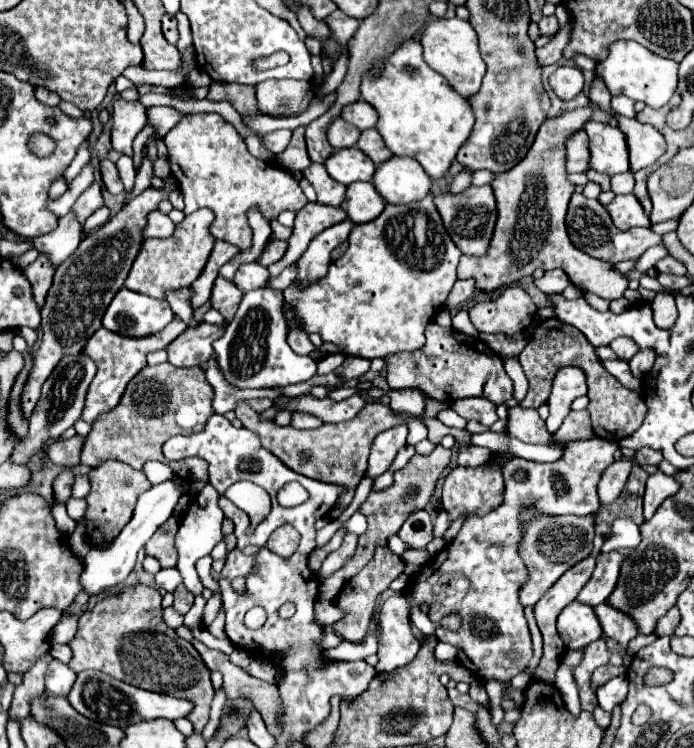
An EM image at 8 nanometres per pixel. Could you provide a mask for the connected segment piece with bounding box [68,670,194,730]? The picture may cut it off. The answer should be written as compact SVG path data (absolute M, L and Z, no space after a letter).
M84 670L84 672L78 674L76 686L68 694L68 702L82 716L86 716L94 722L104 722L104 724L110 724L110 726L118 726L122 730L132 726L132 724L144 722L144 720L186 718L194 710L194 704L190 700L174 698L174 696L158 694L158 692L148 692L148 690L130 686L126 682L120 682L120 680L116 680L116 678L112 678L104 672L98 672L98 670Z

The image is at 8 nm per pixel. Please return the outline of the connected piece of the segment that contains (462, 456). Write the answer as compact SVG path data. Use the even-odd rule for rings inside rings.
M466 446L460 454L458 454L458 464L460 466L482 466L492 458L492 452L488 448L482 446Z

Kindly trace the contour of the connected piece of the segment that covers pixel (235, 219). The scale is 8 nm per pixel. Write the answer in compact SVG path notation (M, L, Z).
M192 114L182 118L182 122L164 136L164 144L170 152L172 176L178 180L184 196L184 214L210 208L214 212L214 222L209 228L212 236L240 250L252 248L252 228L246 216L248 208L256 206L260 214L272 222L280 212L298 212L308 202L288 170L254 158L236 128L218 114Z

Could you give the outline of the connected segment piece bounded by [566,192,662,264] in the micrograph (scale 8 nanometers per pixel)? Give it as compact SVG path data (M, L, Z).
M582 192L572 194L566 224L568 224L568 234L572 238L572 244L578 250L584 250L586 254L590 254L594 258L600 258L600 260L606 260L606 262L612 262L612 264L616 264L620 260L640 258L644 254L644 250L662 242L662 236L658 236L650 228L630 228L626 232L618 230L614 226L612 218L610 218L608 210L598 200L586 198Z

